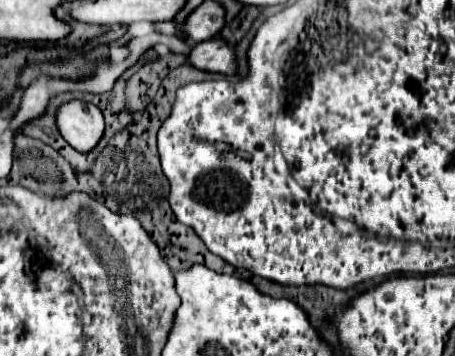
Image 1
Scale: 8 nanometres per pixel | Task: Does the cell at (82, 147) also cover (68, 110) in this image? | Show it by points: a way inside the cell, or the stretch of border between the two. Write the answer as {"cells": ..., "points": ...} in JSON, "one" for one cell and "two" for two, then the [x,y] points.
{"cells":"one","points":[[85,138]]}

